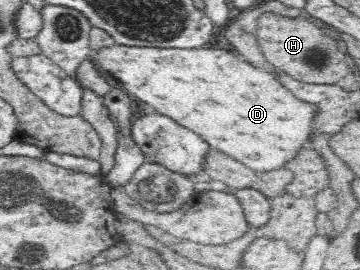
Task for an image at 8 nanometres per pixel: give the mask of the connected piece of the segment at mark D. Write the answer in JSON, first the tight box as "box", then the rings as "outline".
{"box":[90,45,316,172],"outline":[[[114,45],[91,54],[90,61],[98,72],[108,72],[135,102],[174,118],[202,136],[212,148],[240,160],[244,166],[260,172],[282,168],[308,144],[316,106],[294,98],[272,74],[246,66],[233,49]]]}

